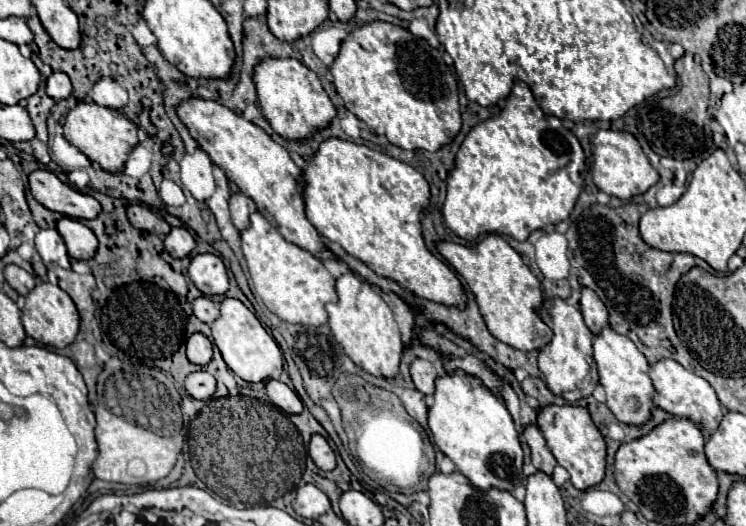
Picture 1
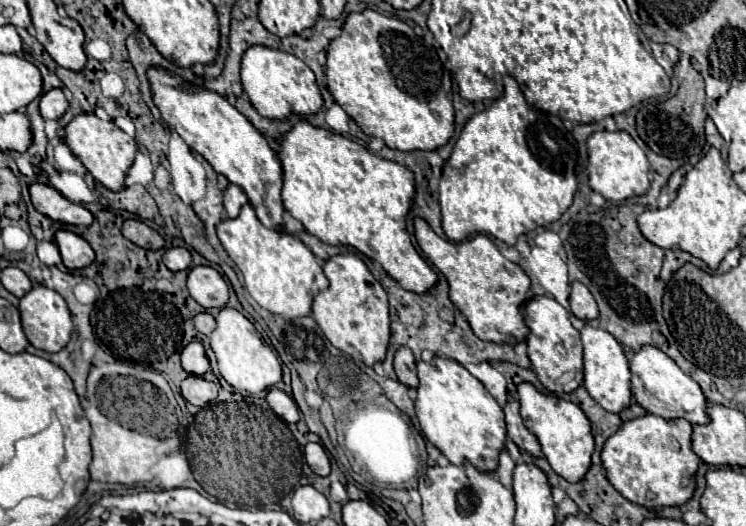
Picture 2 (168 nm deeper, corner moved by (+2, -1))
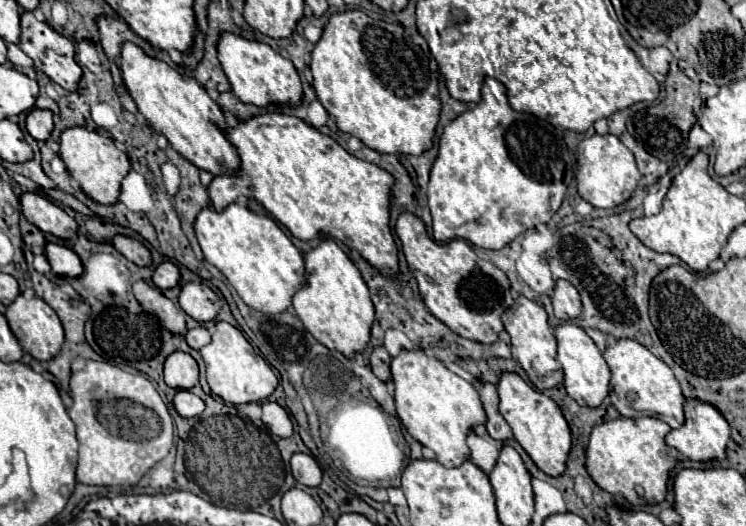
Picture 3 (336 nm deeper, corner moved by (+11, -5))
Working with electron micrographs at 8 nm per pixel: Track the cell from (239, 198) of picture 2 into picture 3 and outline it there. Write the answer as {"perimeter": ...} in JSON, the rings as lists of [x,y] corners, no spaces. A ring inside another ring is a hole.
{"perimeter":[[[287,114],[255,116],[237,128],[227,128],[227,136],[241,156],[241,168],[233,176],[215,176],[209,184],[209,198],[217,212],[239,196],[255,196],[295,238],[313,240],[323,234],[357,250],[383,276],[399,274],[397,246],[389,228],[389,196],[395,178],[387,170],[359,160],[333,138]]]}

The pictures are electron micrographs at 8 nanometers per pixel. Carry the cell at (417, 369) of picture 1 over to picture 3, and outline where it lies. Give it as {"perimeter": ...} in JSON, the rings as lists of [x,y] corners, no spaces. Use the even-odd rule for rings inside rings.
{"perimeter":[[[383,346],[373,350],[373,354],[371,354],[371,370],[375,372],[375,376],[379,380],[383,380],[383,382],[391,380],[391,356]]]}

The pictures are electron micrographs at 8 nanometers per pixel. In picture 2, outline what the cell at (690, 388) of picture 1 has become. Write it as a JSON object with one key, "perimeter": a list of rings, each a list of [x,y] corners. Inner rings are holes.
{"perimeter":[[[646,344],[638,352],[632,354],[628,364],[630,364],[630,374],[632,374],[630,378],[632,396],[646,412],[662,416],[662,418],[684,418],[690,424],[708,422],[708,414],[704,412],[706,398],[700,386],[688,374],[684,374],[678,368],[678,364],[670,356],[666,356],[660,348]]]}

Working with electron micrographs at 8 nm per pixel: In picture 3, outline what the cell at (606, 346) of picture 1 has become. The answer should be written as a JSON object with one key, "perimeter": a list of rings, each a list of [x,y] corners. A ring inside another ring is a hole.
{"perimeter":[[[561,324],[555,328],[555,338],[557,338],[557,360],[563,366],[565,380],[563,386],[569,392],[573,400],[577,400],[581,406],[597,408],[603,404],[603,400],[609,396],[609,380],[611,372],[609,366],[603,358],[603,352],[595,346],[595,342],[585,334],[583,328],[575,324]]]}

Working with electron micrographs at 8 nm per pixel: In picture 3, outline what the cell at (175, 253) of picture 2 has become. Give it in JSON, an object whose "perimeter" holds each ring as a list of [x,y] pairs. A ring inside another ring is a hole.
{"perimeter":[[[161,262],[157,268],[155,268],[155,274],[153,274],[153,284],[159,288],[159,290],[167,290],[167,288],[173,288],[179,284],[179,266],[173,264],[173,262]]]}

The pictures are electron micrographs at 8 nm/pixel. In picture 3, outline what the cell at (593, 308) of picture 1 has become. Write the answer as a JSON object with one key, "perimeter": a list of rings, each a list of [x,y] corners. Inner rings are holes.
{"perimeter":[[[557,280],[557,286],[551,296],[555,316],[559,320],[575,320],[581,316],[581,298],[579,292],[567,280]]]}

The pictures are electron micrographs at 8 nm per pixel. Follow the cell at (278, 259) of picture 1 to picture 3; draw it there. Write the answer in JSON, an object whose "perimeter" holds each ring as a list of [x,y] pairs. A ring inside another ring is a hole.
{"perimeter":[[[229,204],[223,212],[205,208],[195,220],[195,232],[205,260],[221,270],[241,300],[253,310],[263,314],[287,312],[293,294],[307,286],[303,254],[267,216],[259,216],[239,204]]]}

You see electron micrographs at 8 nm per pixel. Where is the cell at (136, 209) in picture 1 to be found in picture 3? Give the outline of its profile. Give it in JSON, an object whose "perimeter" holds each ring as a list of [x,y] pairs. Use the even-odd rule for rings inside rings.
{"perimeter":[[[115,236],[113,238],[113,246],[131,262],[135,262],[137,266],[151,266],[151,252],[147,250],[147,246],[135,238],[129,236]]]}

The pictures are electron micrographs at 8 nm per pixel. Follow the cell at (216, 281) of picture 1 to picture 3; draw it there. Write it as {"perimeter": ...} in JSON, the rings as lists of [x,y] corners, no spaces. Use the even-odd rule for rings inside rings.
{"perimeter":[[[187,282],[179,294],[179,306],[197,322],[209,322],[221,308],[221,298],[205,284]]]}

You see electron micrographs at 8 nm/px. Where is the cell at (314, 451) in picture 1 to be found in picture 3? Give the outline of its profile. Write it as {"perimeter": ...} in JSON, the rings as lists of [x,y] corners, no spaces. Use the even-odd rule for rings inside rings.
{"perimeter":[[[293,454],[291,458],[291,472],[297,482],[305,486],[319,486],[321,484],[321,468],[317,466],[315,458],[309,454]]]}

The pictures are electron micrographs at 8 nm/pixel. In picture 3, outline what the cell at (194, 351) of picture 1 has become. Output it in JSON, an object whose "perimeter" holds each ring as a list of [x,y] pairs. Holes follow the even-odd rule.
{"perimeter":[[[173,352],[165,360],[165,382],[177,390],[189,390],[199,382],[199,368],[191,354]]]}

